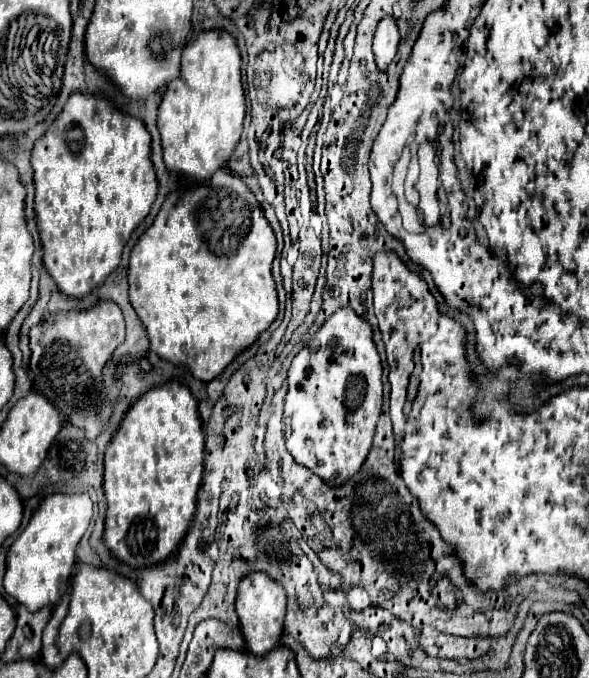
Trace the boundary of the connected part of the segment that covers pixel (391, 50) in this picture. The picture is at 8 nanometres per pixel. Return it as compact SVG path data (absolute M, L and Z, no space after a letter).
M385 16L375 30L373 36L373 54L375 54L375 64L379 70L387 70L389 62L395 58L399 44L399 30L397 24L391 16Z

